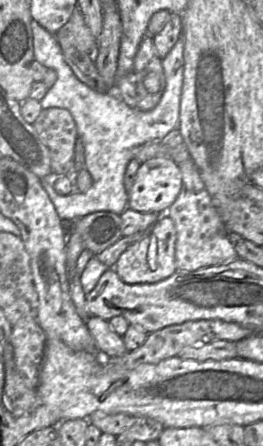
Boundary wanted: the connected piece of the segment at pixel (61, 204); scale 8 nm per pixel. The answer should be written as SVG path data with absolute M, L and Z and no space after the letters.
M33 19L31 29L35 60L47 69L53 69L57 74L56 82L40 101L42 110L62 108L69 111L76 125L77 139L79 138L84 147L85 168L92 178L92 185L86 192L74 191L66 196L61 196L55 191L53 183L56 176L53 173L40 179L42 186L59 218L65 224L71 224L95 212L112 212L121 215L128 207L128 193L124 188L124 174L128 163L142 146L161 141L178 126L184 71L183 33L162 59L165 89L159 103L150 111L141 111L129 107L118 95L98 93L80 82L66 63L55 36Z

